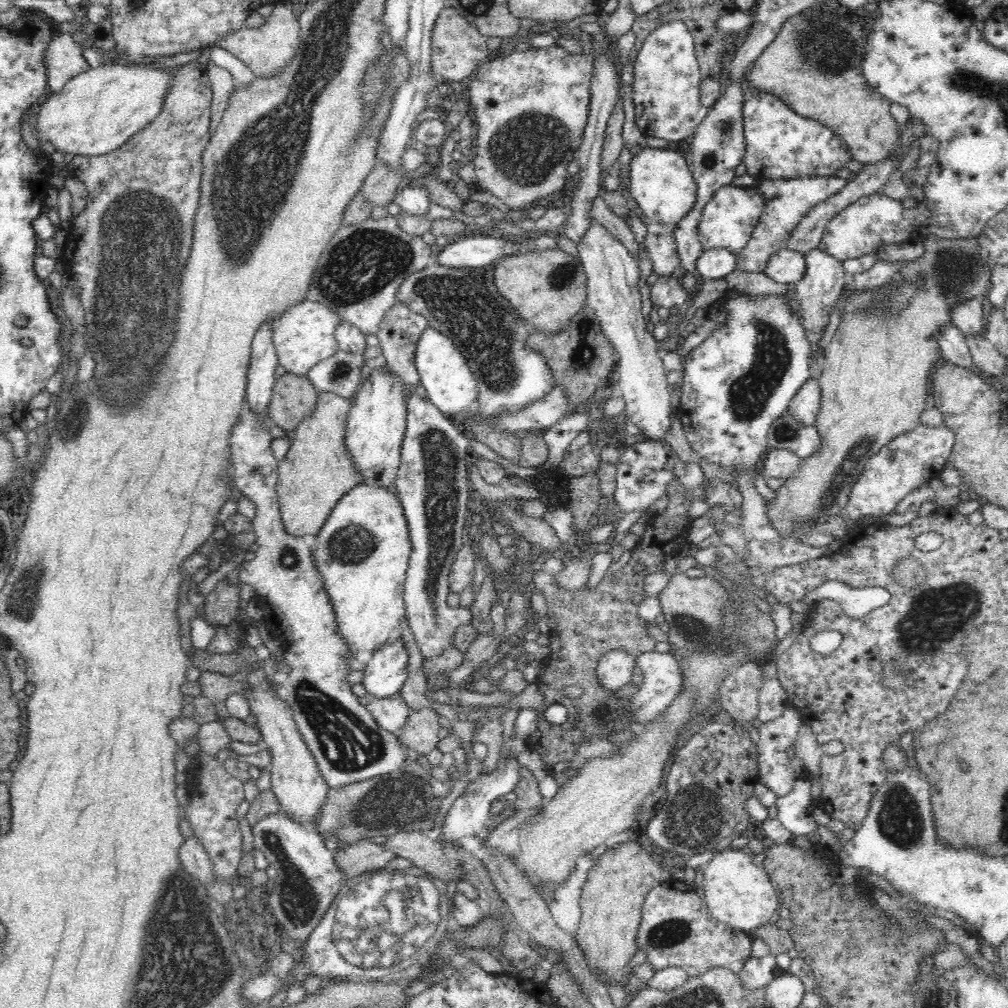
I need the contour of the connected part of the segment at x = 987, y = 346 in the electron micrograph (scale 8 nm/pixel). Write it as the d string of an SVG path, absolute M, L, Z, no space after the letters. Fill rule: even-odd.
M966 335L965 341L974 365L987 375L1005 376L1006 356L1000 354L985 335Z

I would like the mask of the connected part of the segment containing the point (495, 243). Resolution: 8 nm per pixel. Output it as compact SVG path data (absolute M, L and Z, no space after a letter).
M469 238L458 240L452 244L444 246L441 250L439 256L434 260L442 266L449 266L457 269L467 269L471 268L484 268L496 260L504 259L512 254L518 254L518 252L528 252L532 250L533 246L528 240L524 240L530 244L530 248L526 246L518 246L518 244L512 244L508 240L502 240L502 238Z

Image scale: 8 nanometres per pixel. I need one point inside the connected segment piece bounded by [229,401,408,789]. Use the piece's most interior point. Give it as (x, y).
(348, 745)

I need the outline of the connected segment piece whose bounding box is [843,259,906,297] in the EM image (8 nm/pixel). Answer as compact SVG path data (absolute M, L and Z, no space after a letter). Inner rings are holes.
M876 261L870 270L847 277L844 295L849 297L855 290L873 289L884 285L896 272L902 270L904 264L906 261Z

